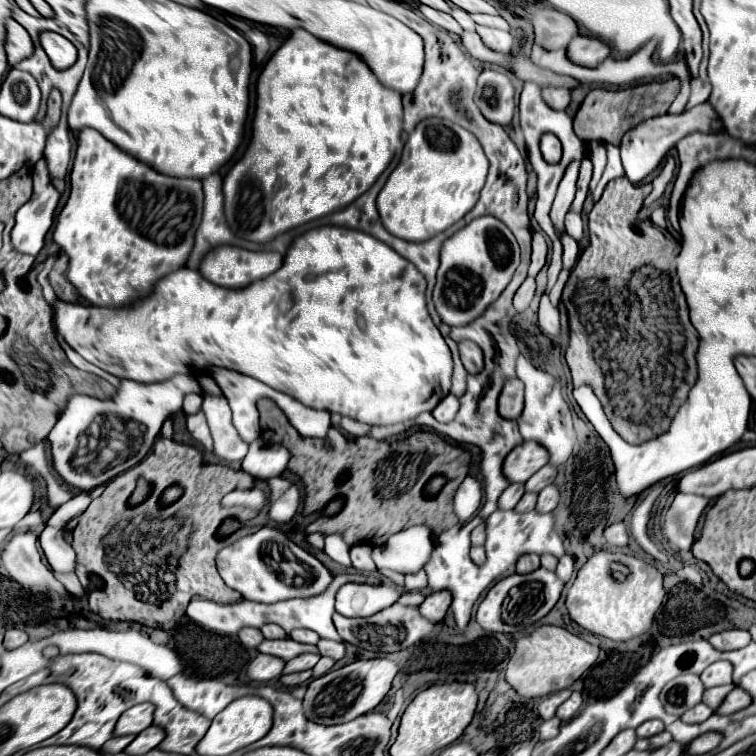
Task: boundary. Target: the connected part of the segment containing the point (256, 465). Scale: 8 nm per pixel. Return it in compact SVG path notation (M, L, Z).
M255 439L243 459L243 471L257 479L269 479L281 475L287 461L289 451L283 445L265 445L261 439Z

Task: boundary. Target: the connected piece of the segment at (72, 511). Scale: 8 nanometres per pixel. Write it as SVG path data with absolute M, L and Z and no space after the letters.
M79 493L79 495L75 495L73 499L69 499L67 503L63 503L63 505L51 515L51 519L47 521L47 525L57 527L57 529L63 529L73 517L79 517L79 515L89 507L89 503L91 503L89 493Z

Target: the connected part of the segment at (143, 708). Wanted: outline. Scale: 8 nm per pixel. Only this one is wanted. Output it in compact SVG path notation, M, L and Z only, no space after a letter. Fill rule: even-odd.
M139 703L131 709L127 709L121 719L115 725L115 737L121 735L139 735L143 729L147 729L153 723L153 711L155 707L151 703Z

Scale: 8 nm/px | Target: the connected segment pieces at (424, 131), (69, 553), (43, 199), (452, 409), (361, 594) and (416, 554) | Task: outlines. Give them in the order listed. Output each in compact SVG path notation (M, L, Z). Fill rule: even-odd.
M429 117L409 135L399 165L377 197L381 221L389 233L405 241L435 237L475 207L487 173L489 159L481 143L477 143L477 137L471 137L467 129L449 119Z
M39 537L39 543L41 543L41 549L43 549L43 553L45 553L53 571L57 571L57 573L75 571L75 565L73 565L75 551L65 539L47 541L47 545L45 545L45 537Z
M45 159L35 163L33 187L33 197L17 211L17 223L13 227L13 247L27 255L37 255L41 251L59 203L59 193L51 183Z
M447 395L435 409L433 409L433 417L441 423L449 423L453 421L453 417L457 415L459 409L459 399L455 395Z
M347 583L337 591L337 613L345 617L371 617L389 605L395 605L401 591L391 585L359 585Z
M415 525L391 535L381 546L374 546L372 558L377 569L393 569L397 573L417 573L429 561L433 549L431 529Z

